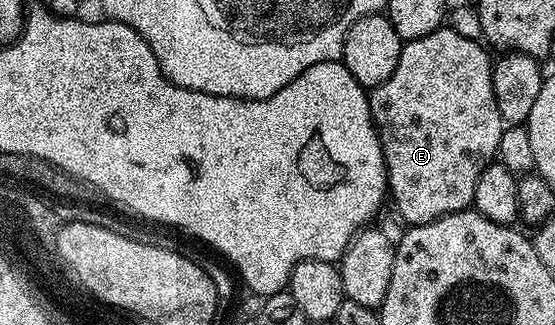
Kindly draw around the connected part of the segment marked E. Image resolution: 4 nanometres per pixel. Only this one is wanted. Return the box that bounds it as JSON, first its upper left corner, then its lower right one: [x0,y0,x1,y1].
[368,25,506,227]

